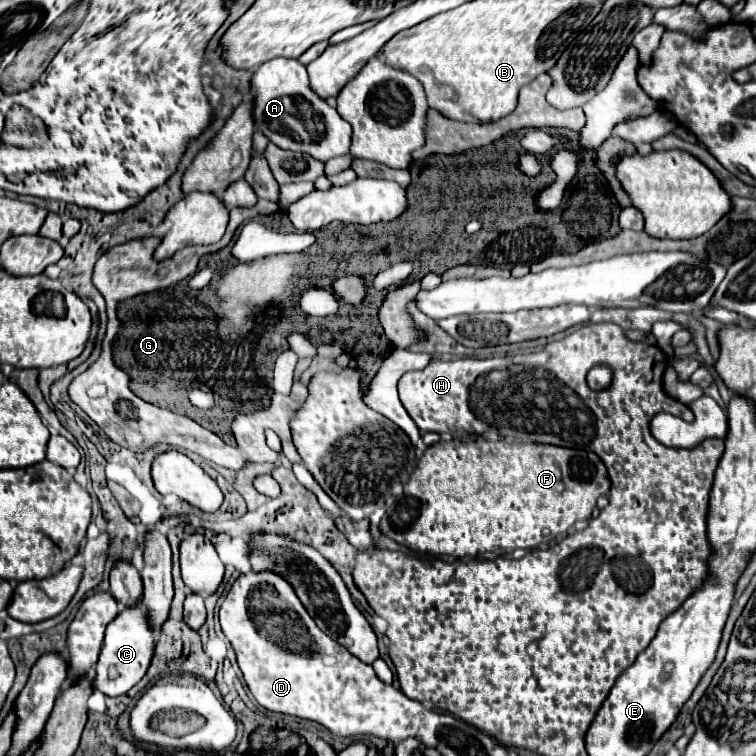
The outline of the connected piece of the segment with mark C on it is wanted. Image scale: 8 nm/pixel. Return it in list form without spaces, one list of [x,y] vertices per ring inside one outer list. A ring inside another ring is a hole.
[[[136,603],[134,607],[122,607],[116,619],[106,627],[104,647],[96,663],[94,689],[110,697],[118,697],[130,691],[146,675],[150,661],[154,657],[154,647],[156,647],[156,633],[150,627],[146,609],[140,607],[140,603]]]

